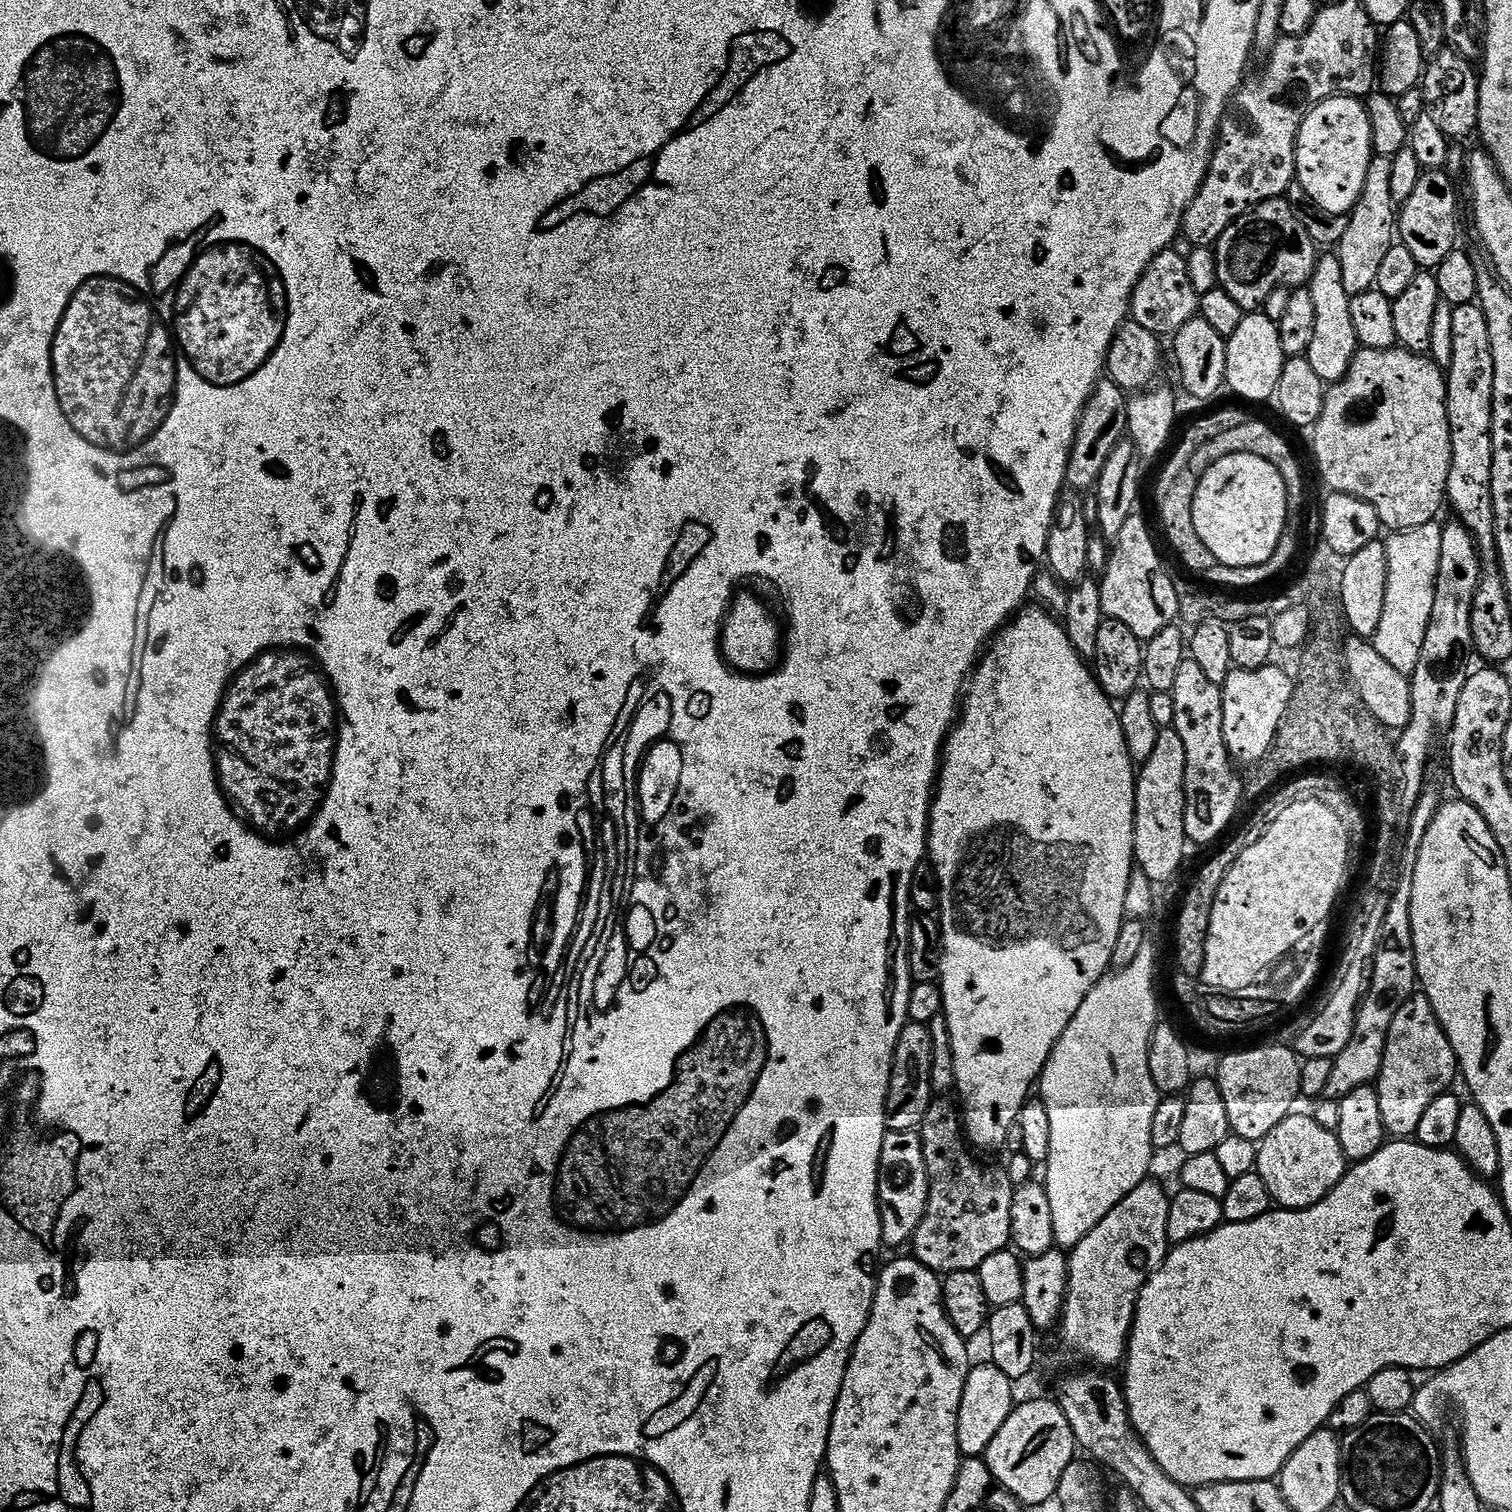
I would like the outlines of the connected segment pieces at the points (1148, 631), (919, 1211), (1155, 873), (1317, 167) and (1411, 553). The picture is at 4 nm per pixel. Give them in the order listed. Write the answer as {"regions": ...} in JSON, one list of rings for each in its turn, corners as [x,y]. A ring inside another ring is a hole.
{"regions":[[[[1139,514],[1128,516],[1116,539],[1111,541],[1108,560],[1104,572],[1098,576],[1098,583],[1105,616],[1118,618],[1118,622],[1126,625],[1142,642],[1179,617],[1181,593],[1172,585],[1148,533],[1148,524]]],[[[887,1130],[882,1138],[882,1150],[878,1150],[878,1178],[876,1179],[876,1205],[880,1215],[881,1245],[896,1248],[899,1244],[907,1245],[911,1241],[918,1222],[926,1210],[928,1197],[928,1175],[926,1158],[922,1158],[922,1142],[916,1130]]],[[[1161,728],[1150,755],[1134,776],[1132,855],[1135,867],[1150,881],[1168,880],[1184,860],[1184,771],[1186,750],[1182,738],[1171,728]]],[[[1355,95],[1327,96],[1304,115],[1298,126],[1295,183],[1303,190],[1304,195],[1322,210],[1330,210],[1330,214],[1347,214],[1352,211],[1354,202],[1362,190],[1362,182],[1366,182],[1366,166],[1371,162],[1373,155],[1370,120],[1364,108],[1364,100]]],[[[1439,521],[1422,526],[1399,529],[1384,540],[1387,564],[1386,595],[1378,630],[1372,637],[1378,654],[1381,654],[1398,672],[1411,675],[1421,653],[1422,638],[1429,622],[1431,603],[1434,600],[1434,582],[1437,578],[1439,551],[1441,550]]]]}

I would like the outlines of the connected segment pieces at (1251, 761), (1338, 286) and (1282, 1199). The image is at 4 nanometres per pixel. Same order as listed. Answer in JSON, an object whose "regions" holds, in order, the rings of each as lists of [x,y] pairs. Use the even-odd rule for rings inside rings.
{"regions":[[[[1269,662],[1257,668],[1236,668],[1229,670],[1220,685],[1222,698],[1222,738],[1228,747],[1228,755],[1237,765],[1255,765],[1268,752],[1276,737],[1278,722],[1290,702],[1293,677],[1288,676]]],[[[1335,254],[1317,255],[1307,290],[1314,301],[1314,334],[1310,337],[1307,358],[1318,378],[1325,382],[1341,380],[1358,347],[1354,326],[1350,323],[1350,302],[1346,286],[1342,286],[1342,266]]],[[[1293,1110],[1289,1112],[1270,1134],[1266,1134],[1256,1145],[1255,1171],[1266,1182],[1266,1190],[1270,1190],[1273,1201],[1281,1208],[1308,1208],[1314,1202],[1318,1202],[1328,1193],[1346,1171],[1346,1157],[1342,1146],[1338,1142],[1335,1132],[1325,1130],[1314,1122],[1314,1118],[1307,1111]]]]}

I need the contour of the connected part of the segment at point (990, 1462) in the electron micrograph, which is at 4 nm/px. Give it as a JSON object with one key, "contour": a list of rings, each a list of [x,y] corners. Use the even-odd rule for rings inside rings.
{"contour":[[[1043,1398],[1013,1406],[1010,1414],[1006,1414],[1006,1422],[998,1426],[998,1434],[990,1438],[982,1458],[993,1481],[1021,1505],[1044,1504],[1055,1497],[1062,1470],[1077,1452],[1078,1445],[1066,1414],[1062,1414],[1055,1399]]]}

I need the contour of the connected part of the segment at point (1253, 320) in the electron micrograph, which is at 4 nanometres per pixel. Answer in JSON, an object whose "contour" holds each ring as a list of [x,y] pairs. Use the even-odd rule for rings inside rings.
{"contour":[[[1263,310],[1245,312],[1242,322],[1238,322],[1234,334],[1224,341],[1226,346],[1226,370],[1224,384],[1232,392],[1237,392],[1244,400],[1264,400],[1275,393],[1278,374],[1282,374],[1285,354],[1278,343],[1278,326],[1275,320],[1266,318]]]}

